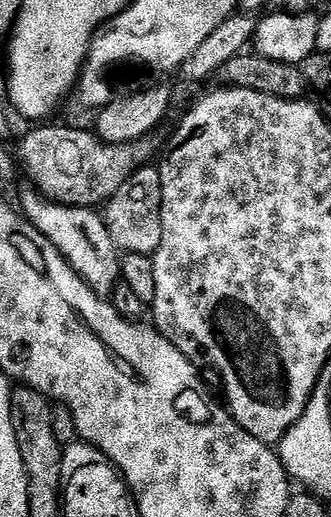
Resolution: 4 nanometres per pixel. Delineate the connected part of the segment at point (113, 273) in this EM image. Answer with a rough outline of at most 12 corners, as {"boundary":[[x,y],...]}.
{"boundary":[[35,191],[24,220],[98,296],[121,282],[122,254],[95,208]]}

